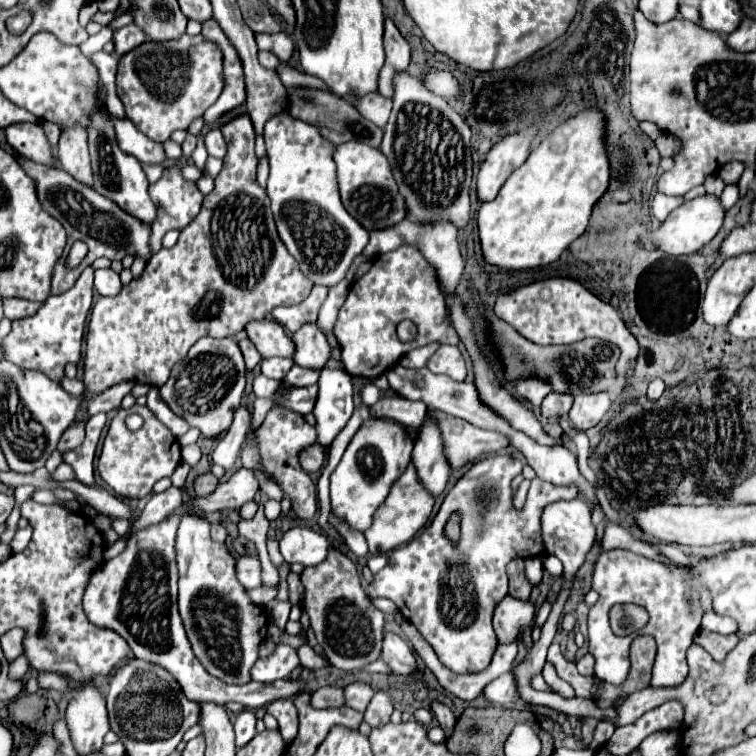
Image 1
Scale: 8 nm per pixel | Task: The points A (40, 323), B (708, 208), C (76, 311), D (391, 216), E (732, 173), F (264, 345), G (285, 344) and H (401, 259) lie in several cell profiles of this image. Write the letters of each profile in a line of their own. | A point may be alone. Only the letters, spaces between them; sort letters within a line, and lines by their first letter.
A C
B
D
E
F G
H

